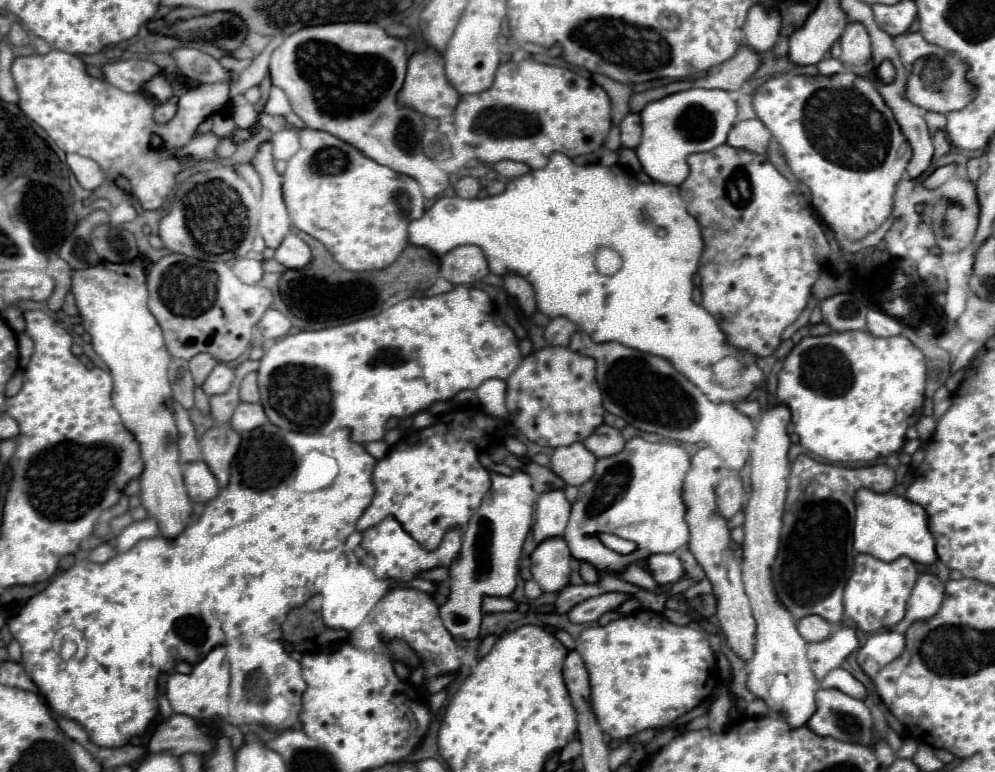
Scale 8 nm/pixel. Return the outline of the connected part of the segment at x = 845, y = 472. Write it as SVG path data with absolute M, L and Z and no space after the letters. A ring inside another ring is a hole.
M807 454L789 461L789 492L783 516L781 550L773 564L773 582L781 602L795 618L819 614L825 620L839 624L843 618L843 588L853 574L853 522L855 522L855 492L869 488L879 494L891 492L895 472L887 464L845 468L821 464Z

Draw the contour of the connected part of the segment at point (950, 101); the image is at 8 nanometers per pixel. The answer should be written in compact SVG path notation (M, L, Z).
M947 54L945 58L935 58L935 56L919 58L913 64L913 70L911 70L909 78L907 78L907 90L905 90L907 98L915 106L921 106L921 108L931 110L931 112L961 110L973 100L973 96L977 92L977 88L971 82L967 82L965 72L967 72L967 64L963 64L953 54Z

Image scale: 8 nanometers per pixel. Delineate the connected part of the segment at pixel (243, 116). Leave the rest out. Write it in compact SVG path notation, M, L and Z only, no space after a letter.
M239 94L239 98L231 100L231 108L233 108L231 116L239 128L249 128L249 126L259 128L259 122L255 118L255 108L241 94Z

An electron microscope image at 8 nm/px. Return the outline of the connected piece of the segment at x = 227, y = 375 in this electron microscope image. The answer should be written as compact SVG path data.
M219 362L219 364L213 368L213 372L209 374L209 378L205 380L203 392L209 394L209 396L213 396L213 394L225 394L225 392L229 390L229 386L233 384L233 376L235 376L233 370L231 370L227 364Z

